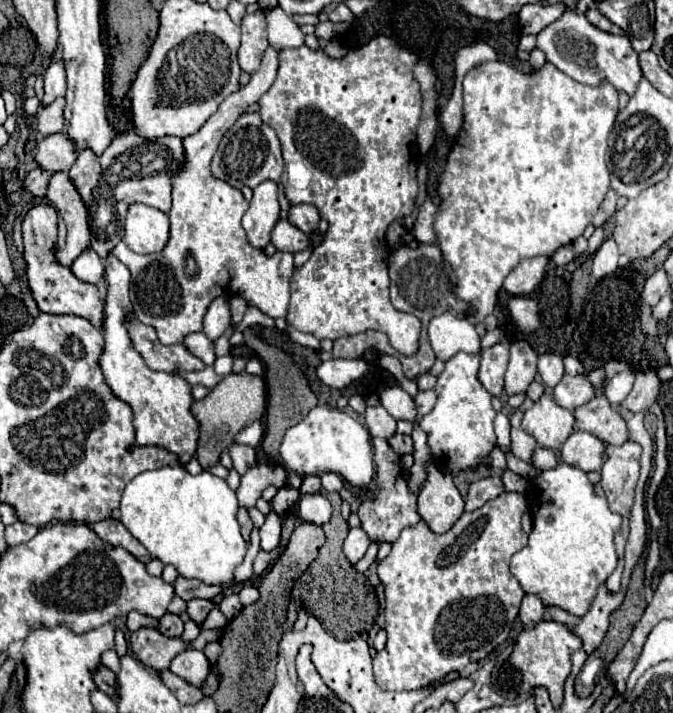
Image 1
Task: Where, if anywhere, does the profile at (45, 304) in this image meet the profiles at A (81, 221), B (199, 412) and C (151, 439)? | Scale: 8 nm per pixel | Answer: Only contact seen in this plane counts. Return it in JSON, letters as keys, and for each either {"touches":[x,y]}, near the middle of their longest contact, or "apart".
{"A":{"touches":[53,207]},"B":"apart","C":{"touches":[102,311]}}

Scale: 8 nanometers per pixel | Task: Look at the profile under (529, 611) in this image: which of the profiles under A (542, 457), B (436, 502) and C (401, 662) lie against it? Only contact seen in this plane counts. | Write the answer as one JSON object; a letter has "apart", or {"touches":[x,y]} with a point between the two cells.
{"A":"apart","B":"apart","C":{"touches":[520,605]}}

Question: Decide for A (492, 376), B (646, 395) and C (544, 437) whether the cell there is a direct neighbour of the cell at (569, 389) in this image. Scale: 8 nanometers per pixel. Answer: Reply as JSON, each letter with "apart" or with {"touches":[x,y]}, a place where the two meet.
{"A":"apart","B":"apart","C":{"touches":[559,404]}}

